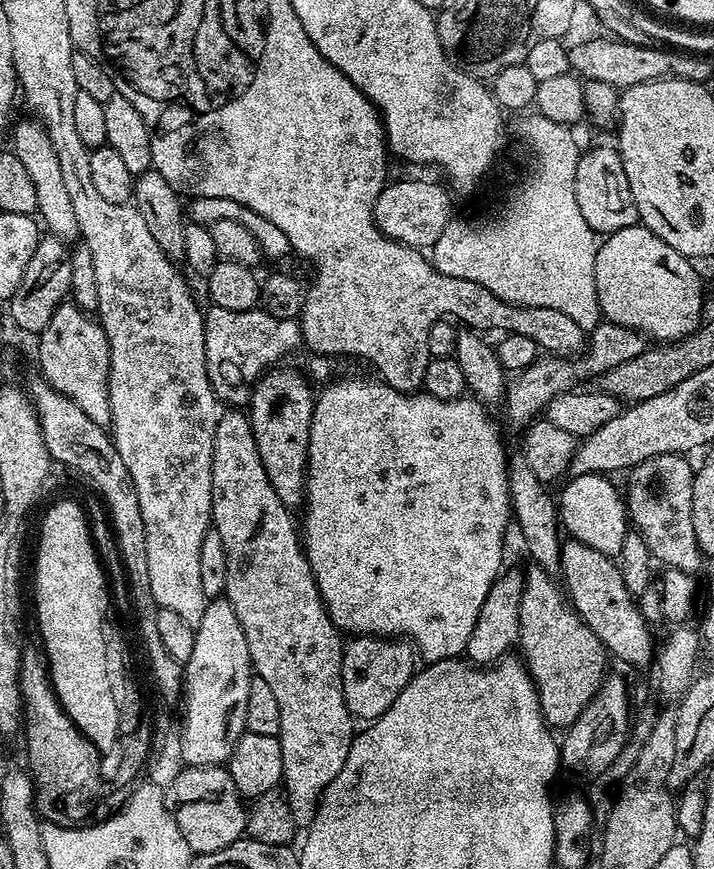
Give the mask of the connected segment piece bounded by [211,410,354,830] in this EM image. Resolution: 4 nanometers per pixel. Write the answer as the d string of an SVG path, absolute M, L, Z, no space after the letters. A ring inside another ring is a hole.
M224 411L219 413L212 447L211 523L218 538L222 538L222 550L226 550L224 596L230 606L234 606L242 634L246 634L255 675L270 685L274 699L278 702L282 792L297 829L304 830L312 823L316 805L326 786L338 778L338 770L342 770L342 762L346 762L346 754L350 754L354 735L354 717L344 705L342 694L342 633L332 625L332 619L324 609L316 579L304 557L297 521L296 524L292 521L293 513L282 502L282 498L274 494L274 486L270 486L270 478L266 478L266 466L262 466L262 458L258 458L252 423L243 411Z

